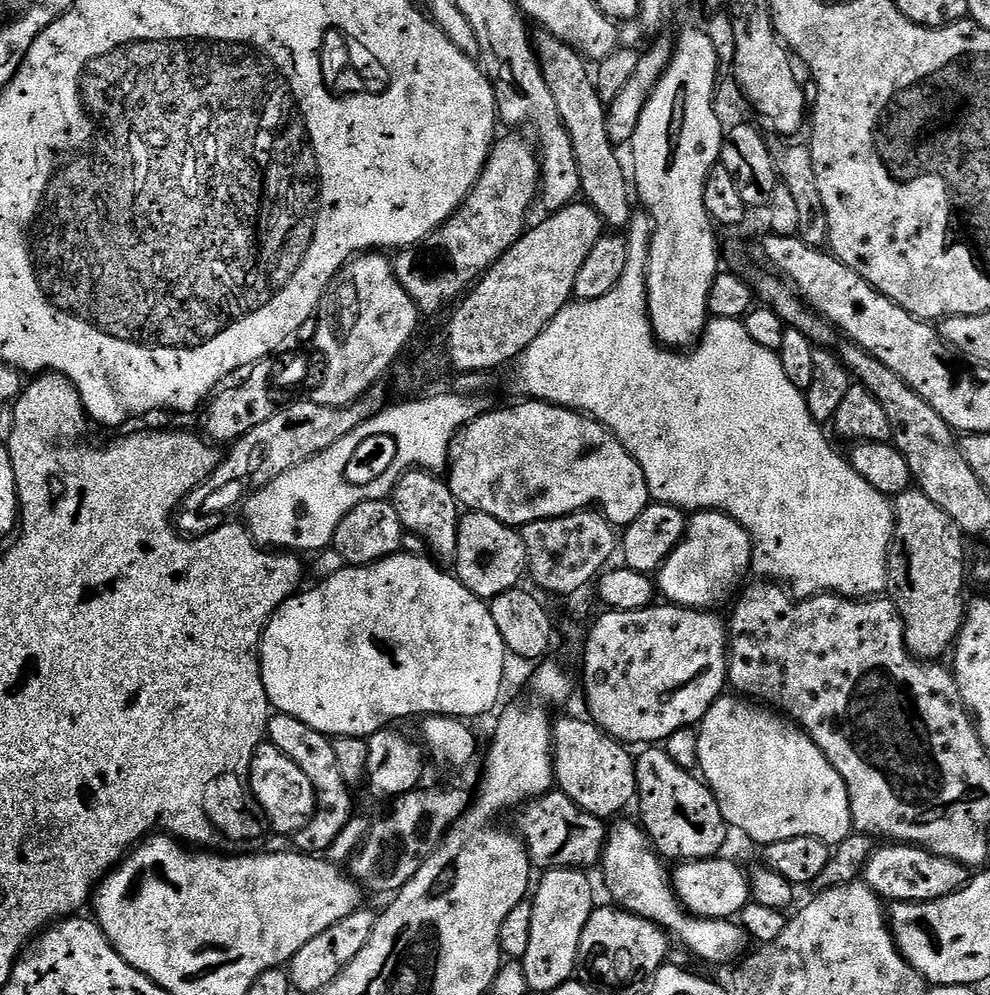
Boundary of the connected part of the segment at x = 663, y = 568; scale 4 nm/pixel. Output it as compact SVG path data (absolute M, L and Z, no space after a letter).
M700 510L693 516L696 517L693 520L691 517L690 534L685 535L658 569L658 592L667 603L680 608L716 610L719 604L733 599L734 593L745 583L744 575L749 575L752 537L724 512Z

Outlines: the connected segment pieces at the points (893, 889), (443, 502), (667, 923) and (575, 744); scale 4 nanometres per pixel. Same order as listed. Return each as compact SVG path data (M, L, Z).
M888 842L885 848L874 850L866 862L863 883L876 891L885 902L902 904L921 904L938 898L946 898L964 887L970 879L969 869L956 860L947 860L945 856L935 856L915 844Z
M409 470L392 489L390 499L398 510L398 518L402 518L405 533L424 539L428 543L429 553L437 561L455 561L462 508L456 503L452 489L439 475L423 470Z
M639 823L620 824L609 831L602 869L604 868L604 880L608 883L608 892L616 899L613 901L625 912L632 912L635 916L654 922L675 939L677 936L694 955L701 956L712 964L728 964L736 959L739 961L739 956L750 945L748 933L732 920L702 920L693 916L676 897L669 869L664 867L665 861L653 848L648 833Z
M557 719L552 730L554 745L554 784L582 810L601 818L616 816L637 799L636 762L620 741L607 736L591 719Z

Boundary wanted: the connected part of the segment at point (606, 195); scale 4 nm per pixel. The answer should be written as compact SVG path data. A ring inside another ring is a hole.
M543 30L535 33L534 43L536 57L546 78L546 86L550 86L550 94L554 94L558 114L574 146L574 158L578 158L578 178L583 199L594 210L598 210L609 229L627 229L634 211L633 197L630 195L630 176L625 165L623 168L619 158L612 153L614 145L608 133L606 104L600 99L596 89L589 61L579 56L566 42Z

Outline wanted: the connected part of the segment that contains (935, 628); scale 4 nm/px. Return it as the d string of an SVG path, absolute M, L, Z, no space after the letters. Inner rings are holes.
M913 486L895 497L896 529L888 547L890 599L904 622L904 641L917 660L939 661L949 655L964 624L964 543L966 537L950 514Z

